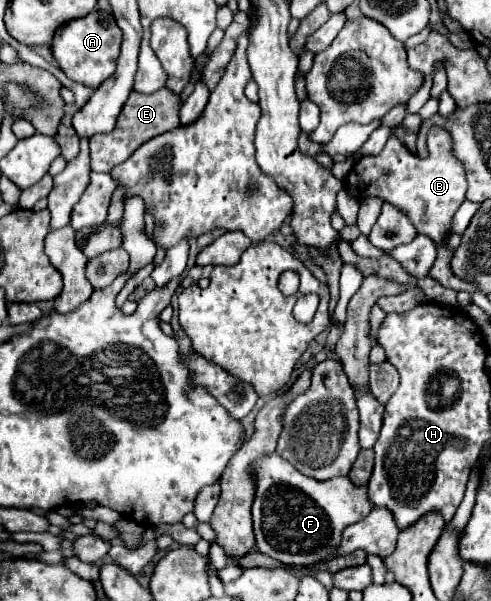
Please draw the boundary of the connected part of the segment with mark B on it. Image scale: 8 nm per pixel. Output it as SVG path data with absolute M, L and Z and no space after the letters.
M390 136L384 150L378 156L360 158L350 174L346 176L348 192L360 200L378 196L384 202L390 202L404 210L418 234L432 238L436 244L442 244L450 234L450 222L454 212L464 202L466 194L466 176L464 168L452 154L430 154L426 160L408 154L408 150L400 144L398 138Z

